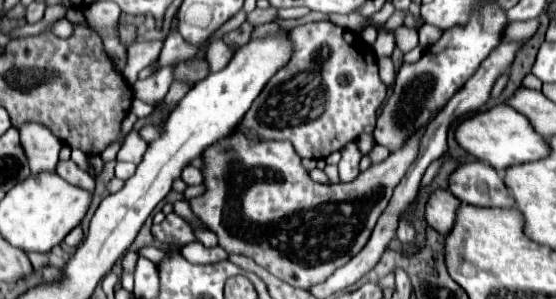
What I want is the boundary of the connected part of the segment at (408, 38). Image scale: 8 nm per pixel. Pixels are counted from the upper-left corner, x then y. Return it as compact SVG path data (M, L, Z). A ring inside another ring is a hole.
M399 26L397 30L393 30L395 36L395 46L401 52L409 52L417 46L417 30L415 28L407 28L407 26Z

